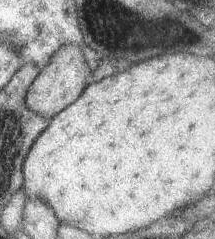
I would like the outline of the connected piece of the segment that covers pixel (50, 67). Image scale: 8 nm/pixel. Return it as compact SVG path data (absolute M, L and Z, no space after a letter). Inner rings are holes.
M69 43L57 49L55 56L40 69L37 78L29 85L26 94L27 108L50 120L81 96L87 86L85 78L91 76L91 73L81 47Z

